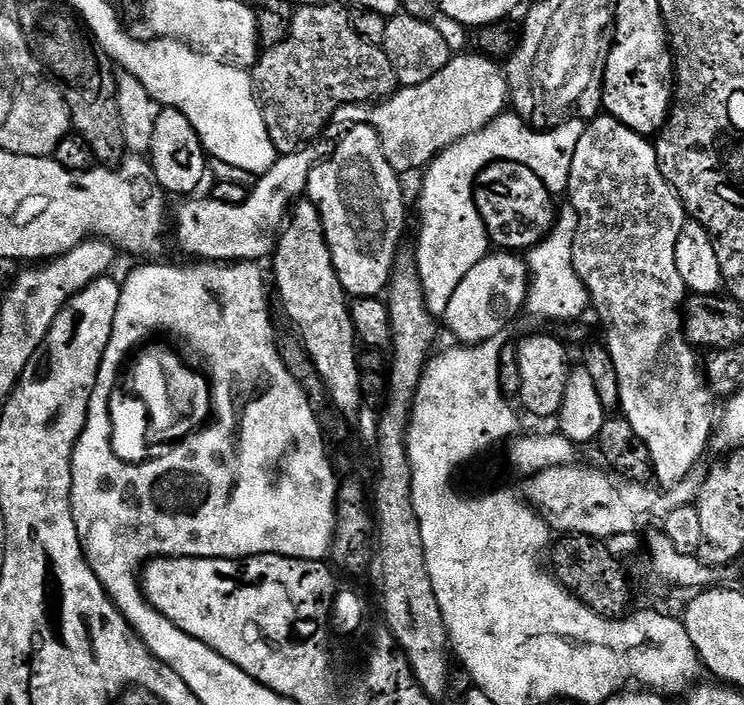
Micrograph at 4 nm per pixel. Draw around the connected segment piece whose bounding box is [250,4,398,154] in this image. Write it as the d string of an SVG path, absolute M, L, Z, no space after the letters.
M308 4L305 8L297 7L292 13L292 25L288 30L288 36L282 42L278 42L278 46L267 49L267 51L257 59L254 67L251 69L250 75L252 85L256 88L256 99L259 100L260 109L266 118L266 130L274 142L277 153L280 154L294 152L297 148L315 141L312 139L323 130L324 123L326 123L343 104L364 104L363 106L368 106L373 102L388 99L398 88L398 81L394 74L394 66L390 66L390 58L386 58L383 47L379 44L371 44L363 40L354 30L351 15L349 15L347 11L343 12L336 4Z

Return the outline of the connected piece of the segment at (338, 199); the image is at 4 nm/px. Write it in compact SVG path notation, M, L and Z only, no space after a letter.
M367 122L354 125L337 142L336 149L321 160L310 174L307 199L315 204L320 215L334 270L344 291L353 297L379 297L392 278L392 266L398 254L397 249L392 248L399 244L400 227L404 224L403 218L400 217L404 212L404 192L400 189L400 180L401 177L390 166L382 150L380 135Z

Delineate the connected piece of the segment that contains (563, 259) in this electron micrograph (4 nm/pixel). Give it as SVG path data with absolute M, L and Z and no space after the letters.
M571 206L555 213L552 229L548 231L541 244L527 249L526 263L530 281L528 283L528 302L526 312L536 320L564 320L576 322L584 311L589 311L588 291L574 270L574 238L578 230L578 214Z

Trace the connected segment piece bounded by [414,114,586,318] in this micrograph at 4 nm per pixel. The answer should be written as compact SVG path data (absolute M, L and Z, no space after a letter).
M502 114L482 130L449 146L428 164L422 174L420 241L414 249L428 313L444 317L446 306L450 306L450 298L454 298L454 290L458 290L462 278L489 255L488 231L471 191L477 174L499 160L509 160L534 170L548 192L567 193L574 150L578 150L578 142L582 142L585 127L585 121L568 120L549 132L535 132L520 116Z

